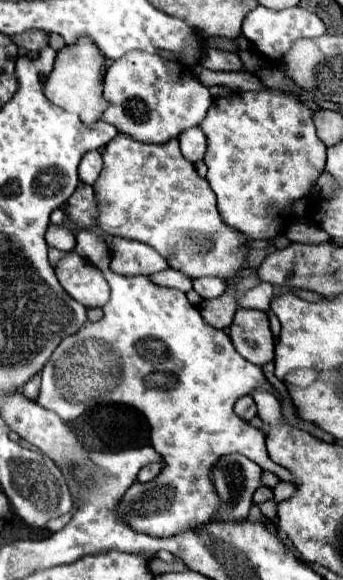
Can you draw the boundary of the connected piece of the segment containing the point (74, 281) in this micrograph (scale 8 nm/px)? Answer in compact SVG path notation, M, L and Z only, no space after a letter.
M63 254L55 266L65 292L85 308L101 308L109 302L109 284L101 270L79 254Z

